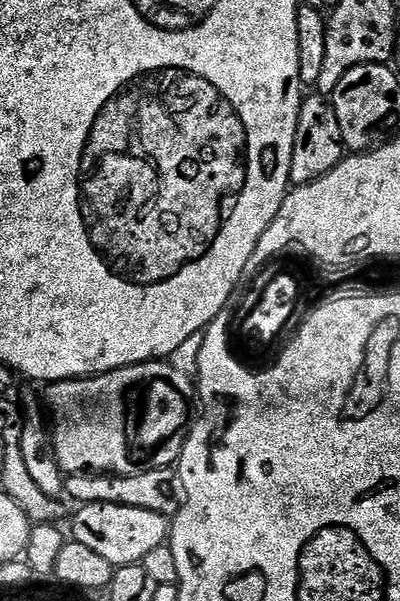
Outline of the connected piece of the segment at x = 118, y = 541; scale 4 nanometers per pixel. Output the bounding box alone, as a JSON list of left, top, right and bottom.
[71,503,170,568]

